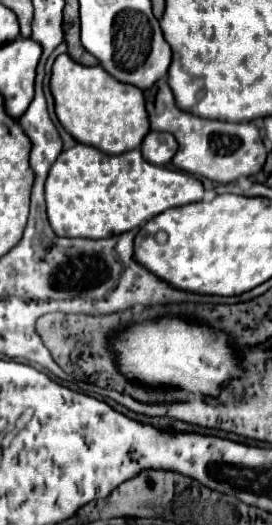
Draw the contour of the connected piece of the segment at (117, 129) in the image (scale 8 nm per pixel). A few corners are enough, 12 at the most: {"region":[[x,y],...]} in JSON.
{"region":[[61,54],[49,88],[61,126],[105,154],[149,132],[143,92]]}

